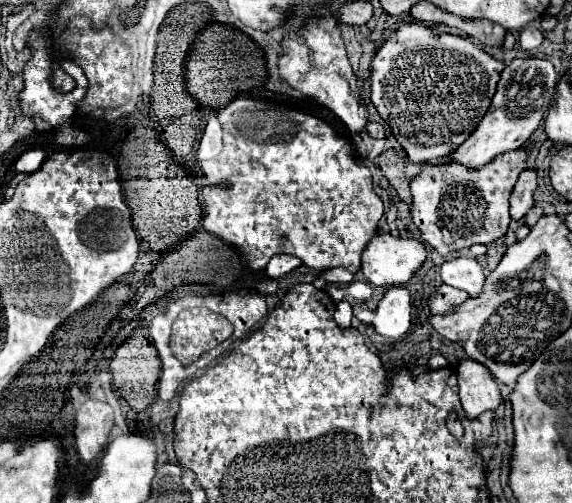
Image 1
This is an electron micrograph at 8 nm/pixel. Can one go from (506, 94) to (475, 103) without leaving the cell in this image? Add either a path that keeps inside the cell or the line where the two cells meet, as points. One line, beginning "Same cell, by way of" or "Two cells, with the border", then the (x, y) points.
Two cells, with the border (452, 153), (469, 139), (477, 125), (481, 122), (481, 119), (485, 116), (485, 113), (489, 110), (493, 95), (496, 93), (497, 83), (506, 65)

